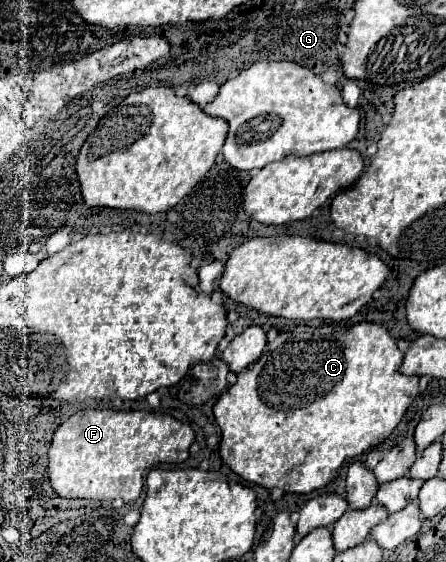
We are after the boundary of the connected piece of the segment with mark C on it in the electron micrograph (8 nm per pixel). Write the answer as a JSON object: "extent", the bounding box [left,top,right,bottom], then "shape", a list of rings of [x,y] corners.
{"extent":[214,322,420,494],"shape":[[[358,322],[356,326],[350,326],[350,328],[340,328],[338,324],[324,324],[320,328],[296,326],[290,332],[282,332],[274,342],[270,342],[264,348],[262,358],[258,358],[254,364],[250,364],[248,368],[244,368],[238,374],[238,382],[234,386],[230,386],[214,406],[214,416],[218,418],[218,426],[222,430],[222,442],[220,442],[222,460],[230,466],[232,472],[242,476],[244,480],[254,482],[254,484],[264,486],[264,488],[282,488],[286,492],[308,494],[312,490],[318,490],[318,488],[326,486],[328,482],[332,482],[338,476],[338,470],[340,470],[340,466],[344,464],[346,458],[360,456],[360,454],[372,450],[374,446],[378,446],[384,438],[388,438],[394,432],[394,428],[402,422],[402,418],[404,418],[406,410],[410,408],[410,404],[416,400],[420,378],[418,376],[404,376],[400,372],[402,360],[404,360],[404,354],[398,348],[396,338],[382,324]]]}

